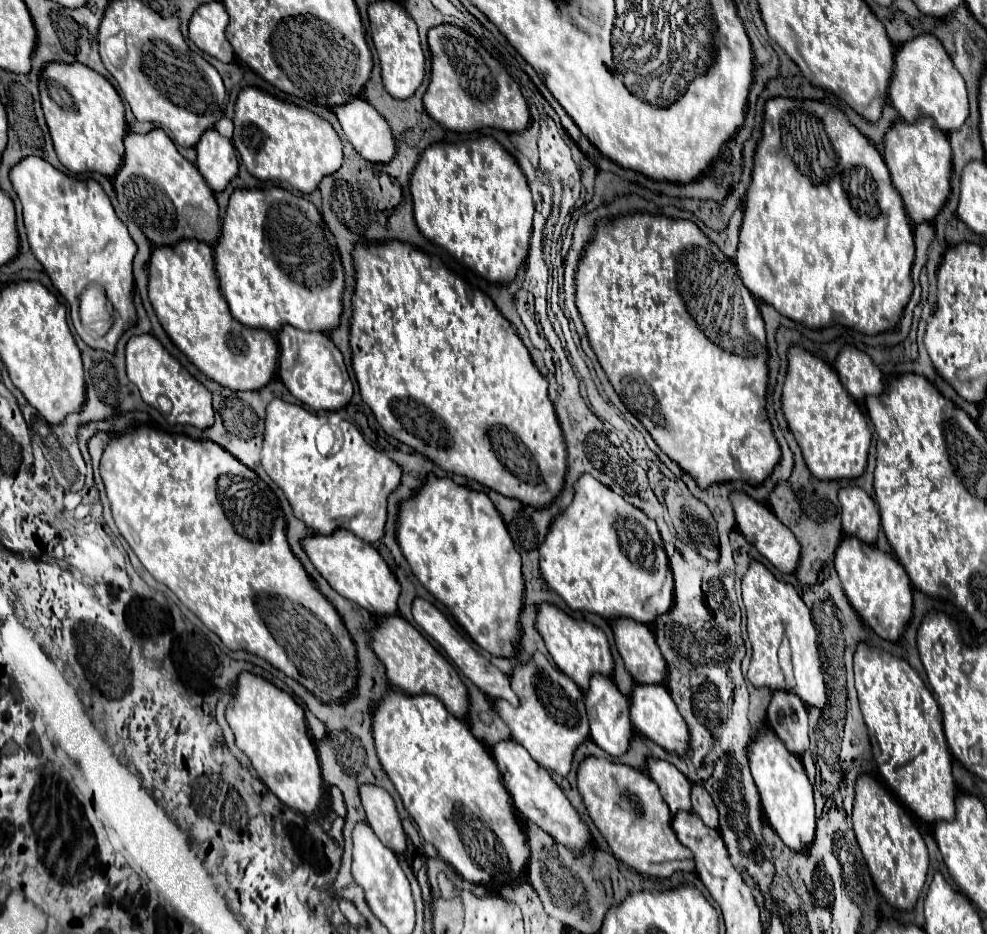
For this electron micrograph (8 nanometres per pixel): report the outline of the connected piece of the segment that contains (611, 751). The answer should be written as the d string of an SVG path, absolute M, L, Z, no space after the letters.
M592 675L590 689L586 691L586 711L590 719L590 737L608 755L618 757L626 753L628 739L632 739L632 723L628 719L628 697L624 697L614 681L604 675Z

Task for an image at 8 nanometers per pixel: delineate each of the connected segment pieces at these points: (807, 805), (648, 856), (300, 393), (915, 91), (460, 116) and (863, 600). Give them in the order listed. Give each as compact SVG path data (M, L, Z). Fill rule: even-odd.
M764 725L750 743L748 757L750 757L750 771L762 799L766 823L780 835L780 839L792 851L802 851L814 839L816 815L814 815L812 787L808 783L800 757L792 755L768 725Z
M588 755L578 767L578 791L586 805L590 819L594 821L594 825L606 839L606 843L612 849L612 853L616 855L616 859L624 861L628 867L632 867L634 871L648 875L648 877L670 877L676 871L694 871L692 851L686 849L684 845L680 845L676 835L668 827L672 813L670 813L666 801L662 799L660 789L646 773L642 773L634 767L628 767L628 765L620 765L620 763L612 763L608 759L598 759L594 755Z
M282 327L278 335L280 345L280 379L286 389L314 411L338 411L352 399L352 381L348 377L342 353L320 331L296 331L296 327Z
M918 35L900 47L888 93L892 105L908 123L916 121L918 117L932 117L942 131L950 133L960 129L968 119L966 83L934 35Z
M438 25L428 31L428 47L432 53L432 75L430 85L424 95L426 113L436 119L444 129L450 131L474 131L482 127L494 127L508 133L524 131L530 121L528 103L522 97L518 83L508 75L508 71L488 53L478 47L478 41L464 29L456 25Z
M844 537L836 549L834 567L850 605L864 619L864 623L870 625L882 639L898 641L912 615L912 585L898 559L876 549L874 545L858 541L856 537Z

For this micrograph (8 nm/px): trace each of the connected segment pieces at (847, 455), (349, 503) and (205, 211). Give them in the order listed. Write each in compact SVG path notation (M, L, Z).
M802 347L788 349L788 373L782 389L786 423L802 449L810 473L822 481L856 479L866 469L870 429L854 399L844 391L836 371Z
M274 399L266 409L264 471L284 491L294 515L314 533L328 535L334 529L346 529L366 543L378 541L386 525L386 499L400 483L400 467L384 453L372 449L348 421L344 421L342 449L336 455L320 455L316 449L318 429L320 415Z
M156 127L146 135L128 131L124 137L124 147L124 161L114 175L114 191L118 195L118 203L124 215L134 221L154 245L176 245L180 239L198 239L204 243L214 243L220 237L220 215L214 193L204 183L204 177L200 175L196 165L186 161L178 153L174 141L160 127Z

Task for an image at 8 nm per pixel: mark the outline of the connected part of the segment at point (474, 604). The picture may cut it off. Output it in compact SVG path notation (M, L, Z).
M428 475L426 483L412 499L400 503L398 511L398 545L416 575L416 579L456 617L462 629L484 651L498 657L512 657L518 647L518 615L522 611L522 563L514 543L486 493L456 485L452 479Z

